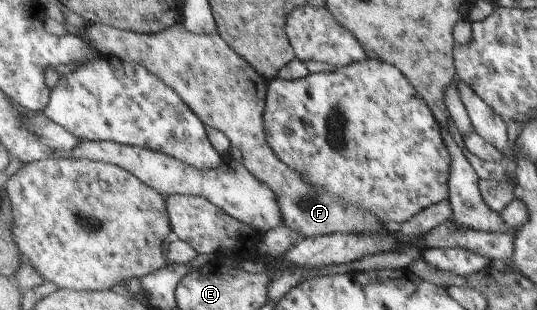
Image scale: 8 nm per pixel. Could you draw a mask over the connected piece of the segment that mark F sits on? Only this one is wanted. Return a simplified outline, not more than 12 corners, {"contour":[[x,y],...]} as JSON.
{"contour":[[91,23],[102,57],[141,64],[239,148],[305,237],[383,234],[267,144],[269,82],[221,34]]}

